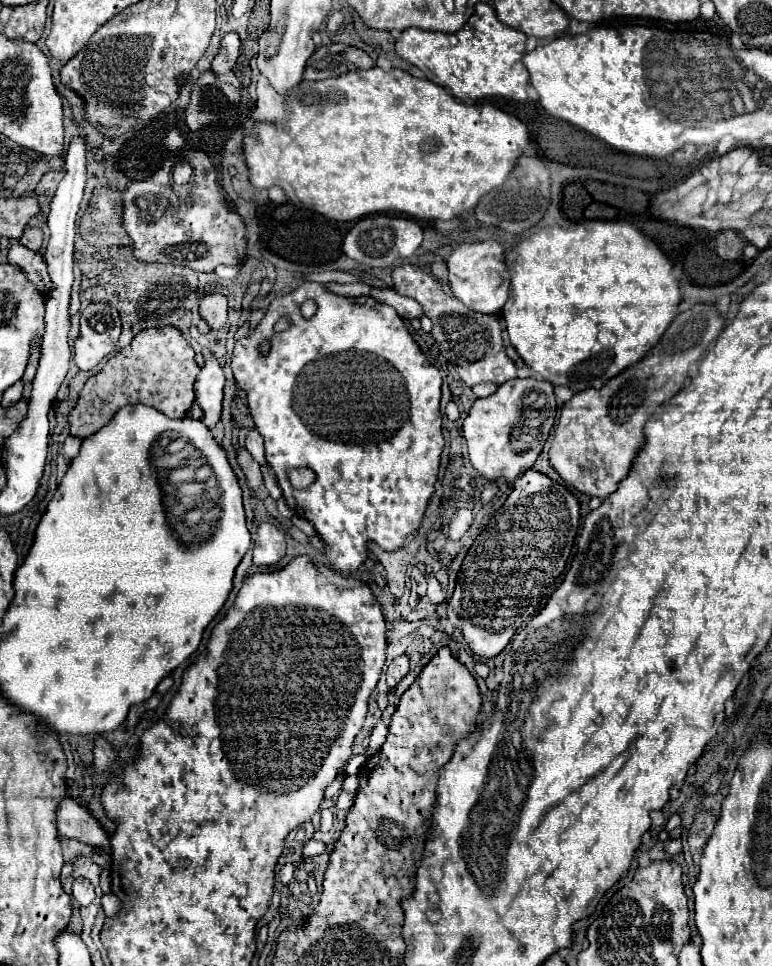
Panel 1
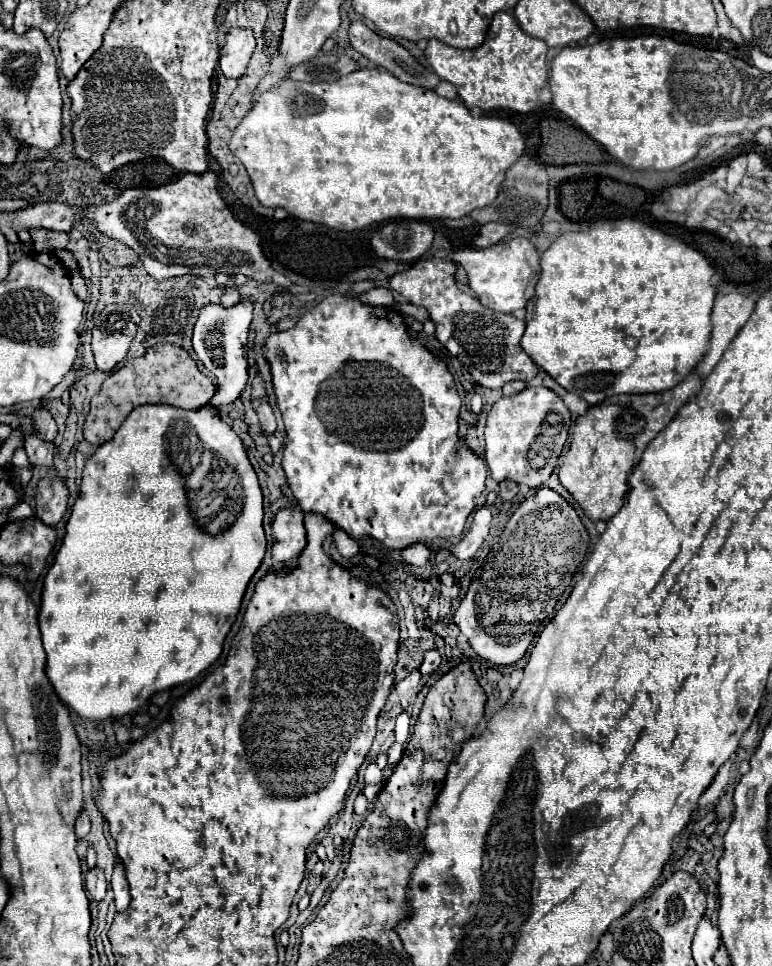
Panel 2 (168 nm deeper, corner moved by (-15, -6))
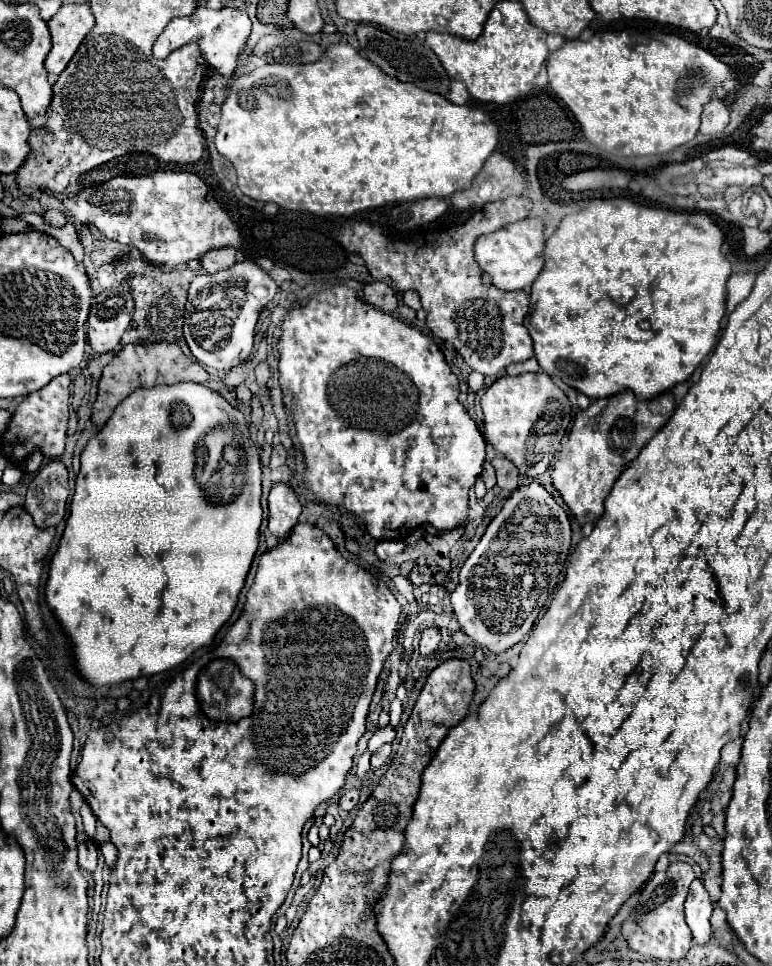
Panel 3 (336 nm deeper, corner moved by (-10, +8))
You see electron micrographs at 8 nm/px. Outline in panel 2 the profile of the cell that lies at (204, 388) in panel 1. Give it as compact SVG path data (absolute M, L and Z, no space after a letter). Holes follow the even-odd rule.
M242 301L232 309L224 309L220 305L208 305L200 311L200 317L194 325L194 337L192 337L192 347L198 355L198 359L208 367L208 371L214 373L216 377L216 393L210 399L212 407L222 407L222 405L232 405L240 393L246 387L248 381L248 329L252 321L252 303Z

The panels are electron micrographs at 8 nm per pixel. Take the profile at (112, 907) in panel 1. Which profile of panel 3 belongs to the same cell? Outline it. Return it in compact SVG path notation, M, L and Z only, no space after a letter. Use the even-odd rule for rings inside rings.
M107 841L107 843L99 843L98 847L101 849L103 857L105 857L105 863L107 863L109 867L113 867L113 863L115 863L115 859L117 859L117 849L115 849L115 845L113 845L111 841Z

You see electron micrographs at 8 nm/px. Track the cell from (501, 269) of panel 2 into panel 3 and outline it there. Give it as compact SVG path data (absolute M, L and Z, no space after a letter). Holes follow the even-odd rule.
M527 217L523 221L511 223L495 233L483 235L475 245L475 259L483 273L491 277L491 283L501 291L517 291L529 289L537 279L545 265L545 235L543 235L543 219Z

